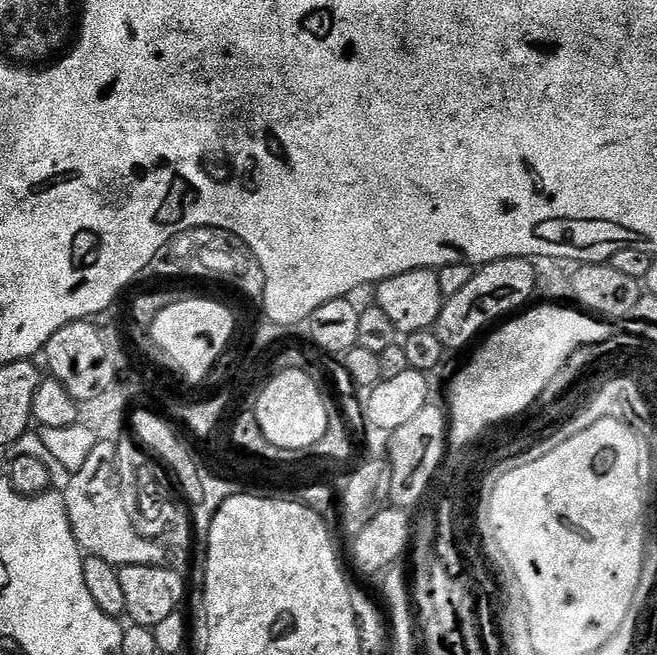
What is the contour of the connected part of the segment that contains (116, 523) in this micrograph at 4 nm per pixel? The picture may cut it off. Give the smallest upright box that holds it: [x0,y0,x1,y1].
[62,438,164,566]

